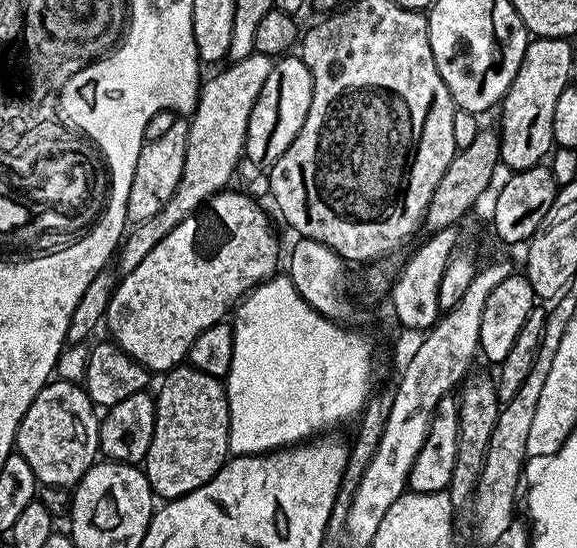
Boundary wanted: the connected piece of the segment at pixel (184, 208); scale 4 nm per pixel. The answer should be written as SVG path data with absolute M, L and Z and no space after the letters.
M254 54L230 62L227 66L219 69L224 71L217 72L208 83L206 80L202 84L195 110L189 119L185 169L181 169L181 181L177 181L173 197L169 197L169 201L165 201L165 205L157 209L153 217L134 224L126 232L117 251L120 272L126 273L137 269L137 265L141 265L145 257L149 257L153 245L169 237L169 233L173 233L173 229L177 229L177 225L181 225L185 217L206 208L214 195L219 194L230 184L227 182L234 177L235 166L238 165L239 159L241 163L244 158L249 115L257 105L257 97L261 97L261 87L269 77L273 59L269 55Z

